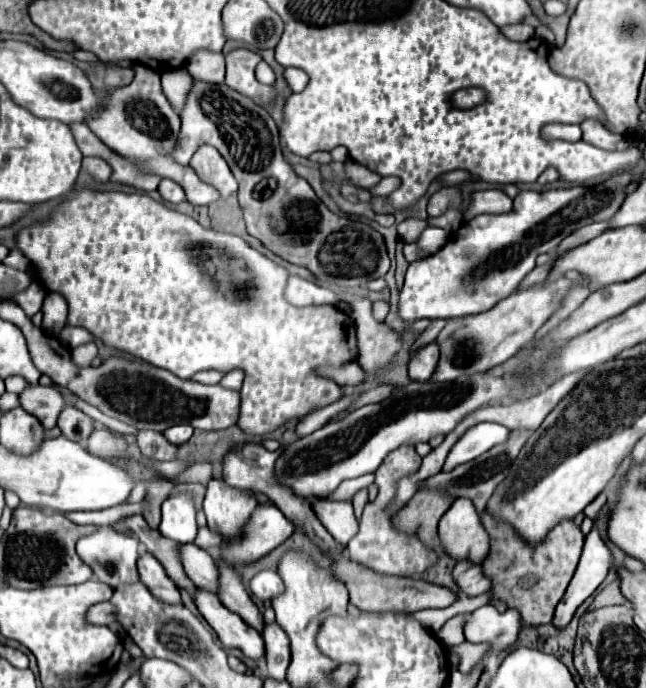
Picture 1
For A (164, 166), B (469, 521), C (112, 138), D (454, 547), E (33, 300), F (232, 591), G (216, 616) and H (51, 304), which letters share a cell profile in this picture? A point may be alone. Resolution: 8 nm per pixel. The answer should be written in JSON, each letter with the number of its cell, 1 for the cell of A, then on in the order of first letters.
{"A":1,"B":2,"C":1,"D":2,"E":3,"F":4,"G":5,"H":6}

